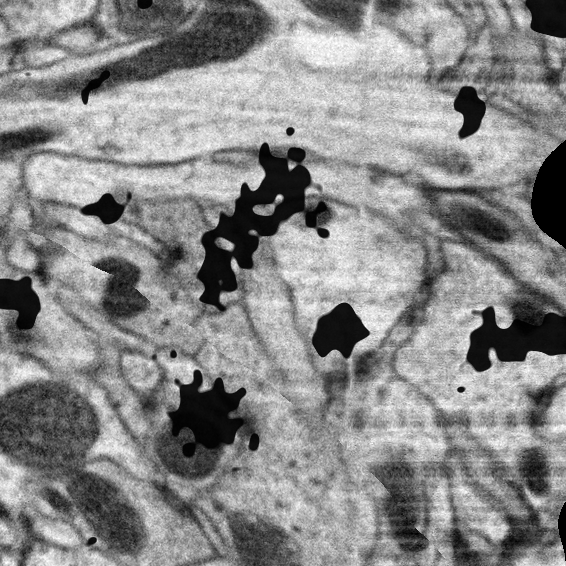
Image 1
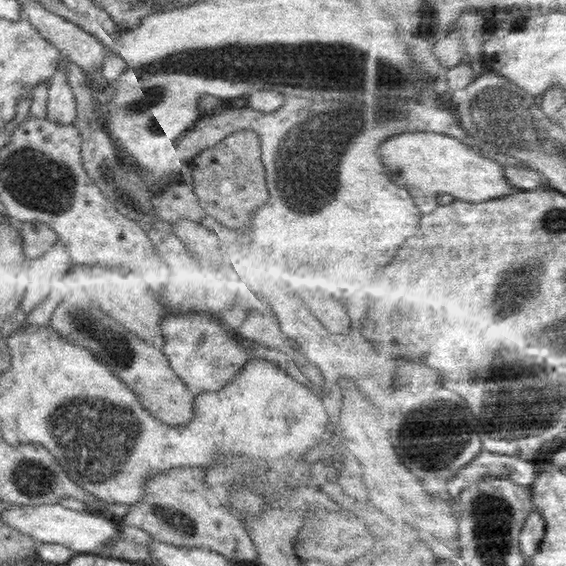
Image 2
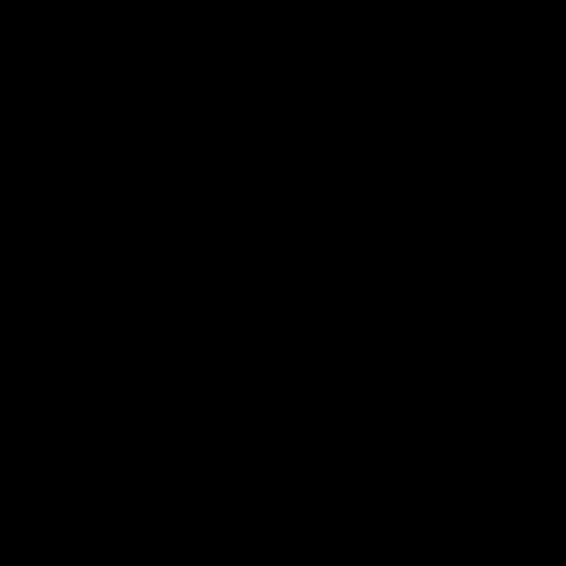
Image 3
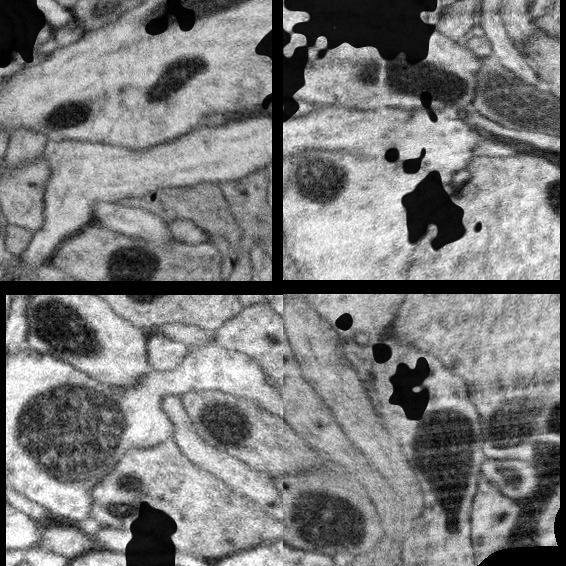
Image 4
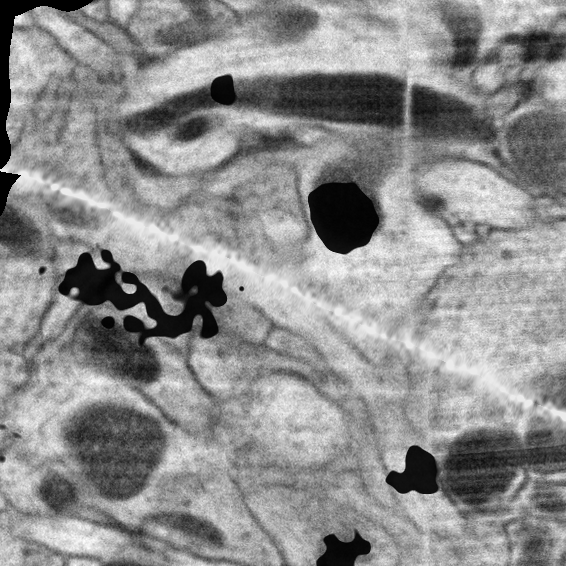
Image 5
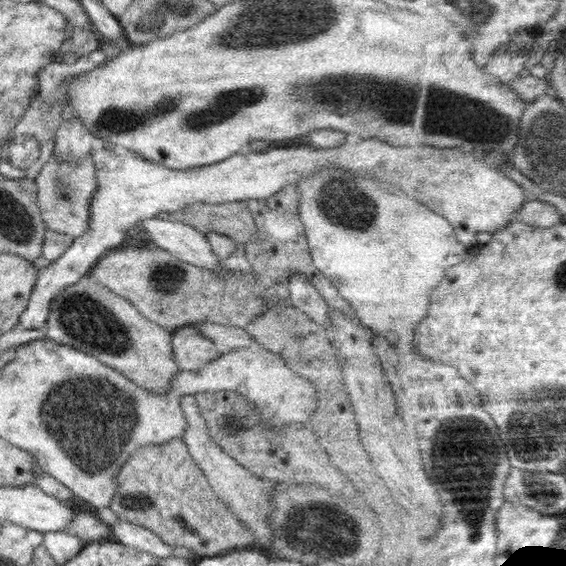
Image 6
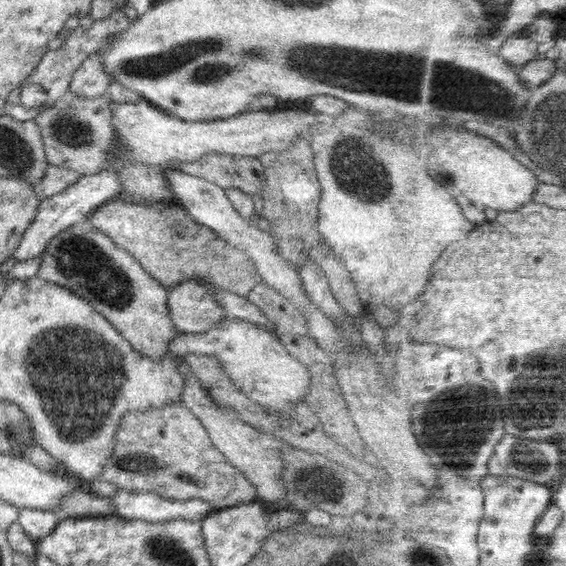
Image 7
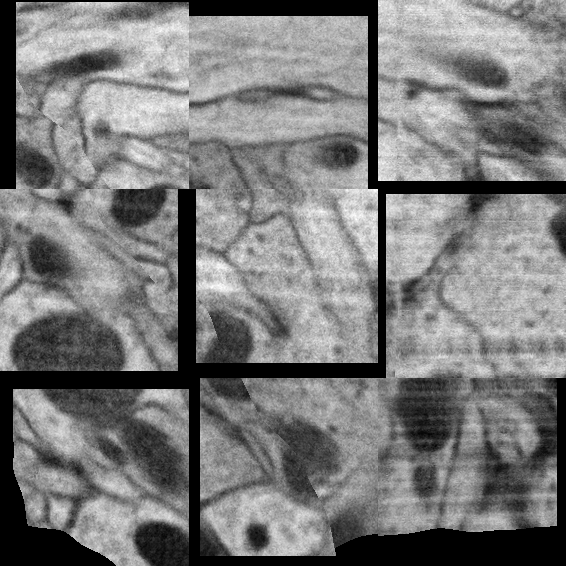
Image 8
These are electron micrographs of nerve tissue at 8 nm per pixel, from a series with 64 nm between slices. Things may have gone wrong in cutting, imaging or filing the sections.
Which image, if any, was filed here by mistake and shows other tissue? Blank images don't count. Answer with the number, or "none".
none

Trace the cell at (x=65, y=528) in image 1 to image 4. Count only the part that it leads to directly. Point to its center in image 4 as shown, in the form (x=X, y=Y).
(x=112, y=539)

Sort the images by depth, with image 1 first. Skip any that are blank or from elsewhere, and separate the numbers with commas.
1, 8, 4, 6, 7, 5, 2

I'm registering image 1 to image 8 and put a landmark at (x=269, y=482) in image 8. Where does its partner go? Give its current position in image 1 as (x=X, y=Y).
(x=220, y=559)

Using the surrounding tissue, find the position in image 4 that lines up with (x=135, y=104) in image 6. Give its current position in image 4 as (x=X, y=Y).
(x=94, y=90)

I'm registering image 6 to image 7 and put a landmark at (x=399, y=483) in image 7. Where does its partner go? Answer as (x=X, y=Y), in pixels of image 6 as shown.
(x=414, y=525)

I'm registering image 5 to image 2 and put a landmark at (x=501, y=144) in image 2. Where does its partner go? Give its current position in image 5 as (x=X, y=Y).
(x=539, y=172)

